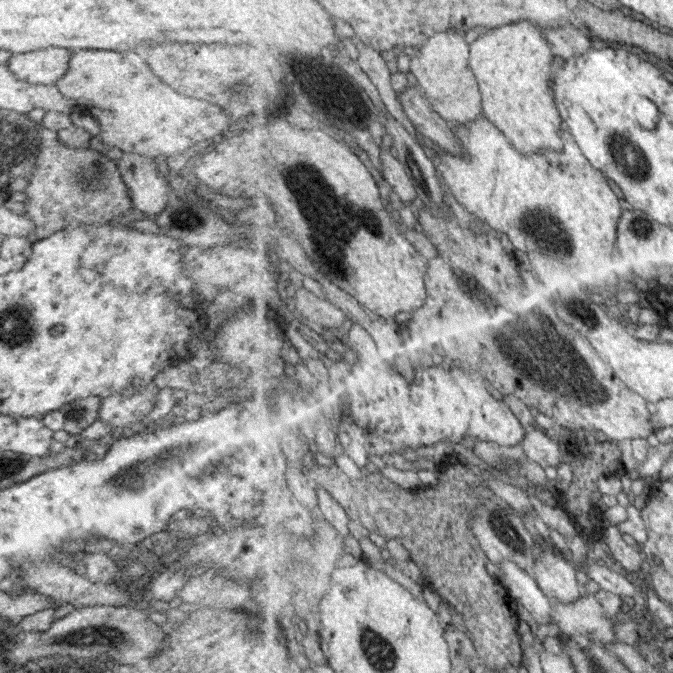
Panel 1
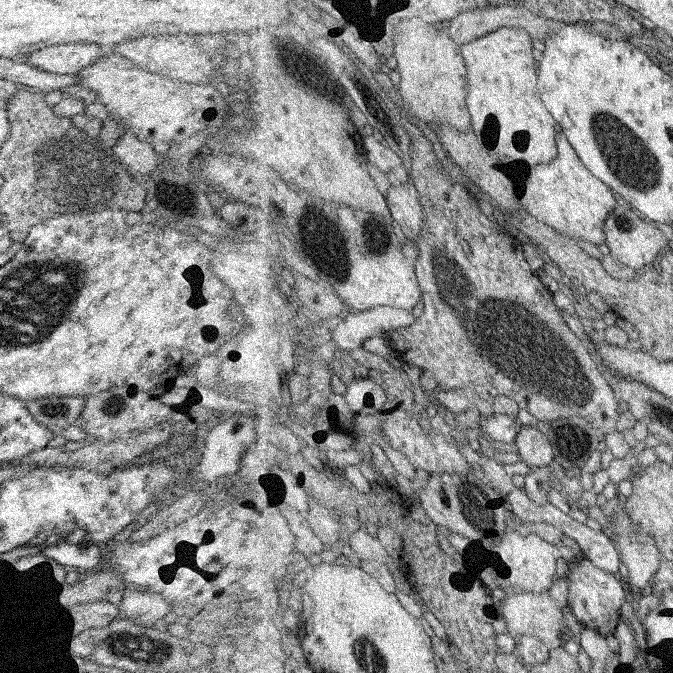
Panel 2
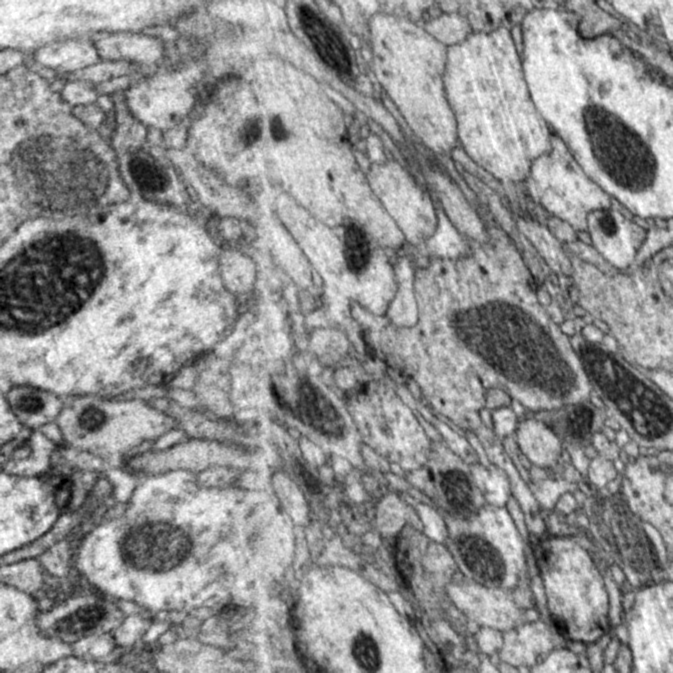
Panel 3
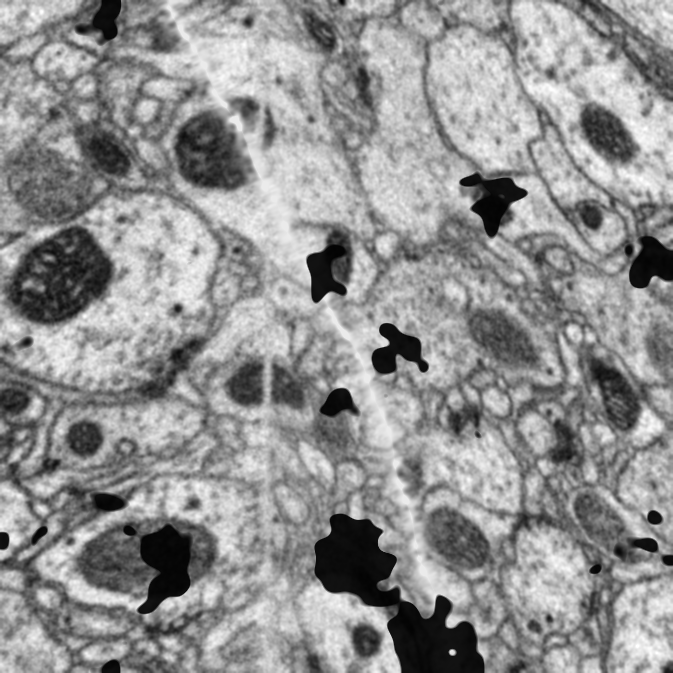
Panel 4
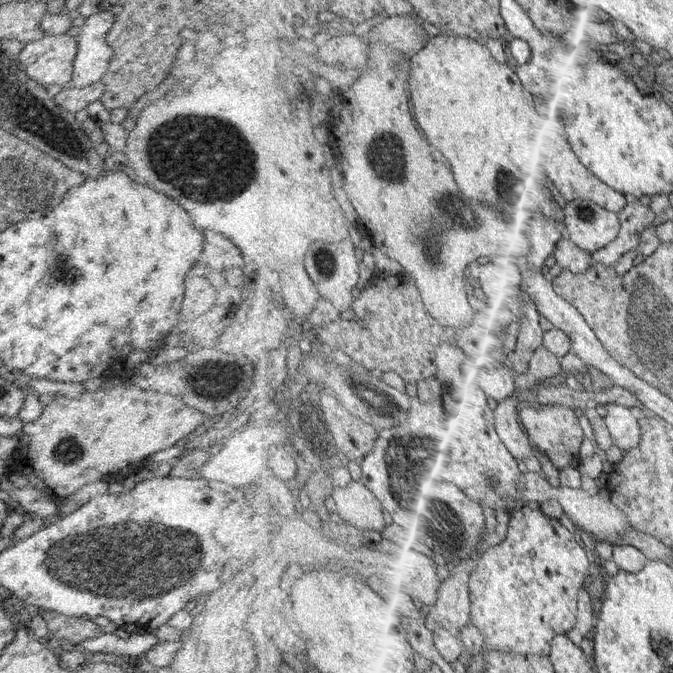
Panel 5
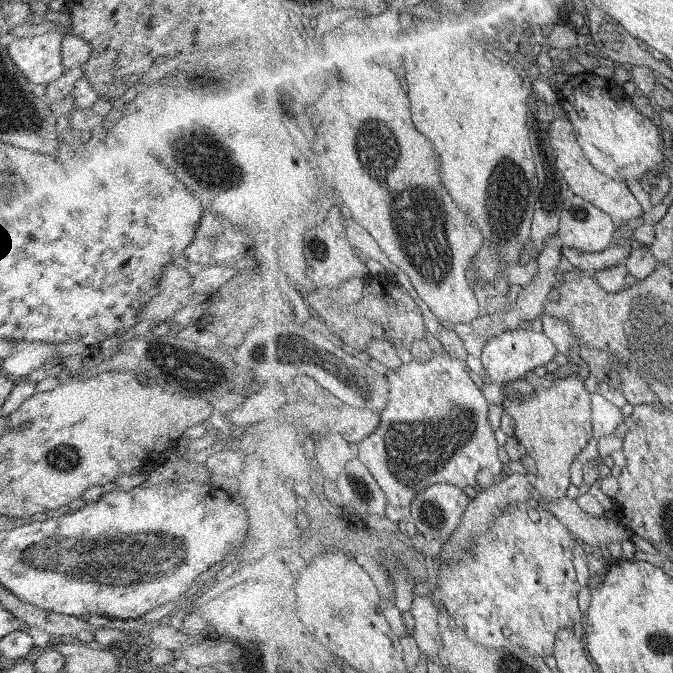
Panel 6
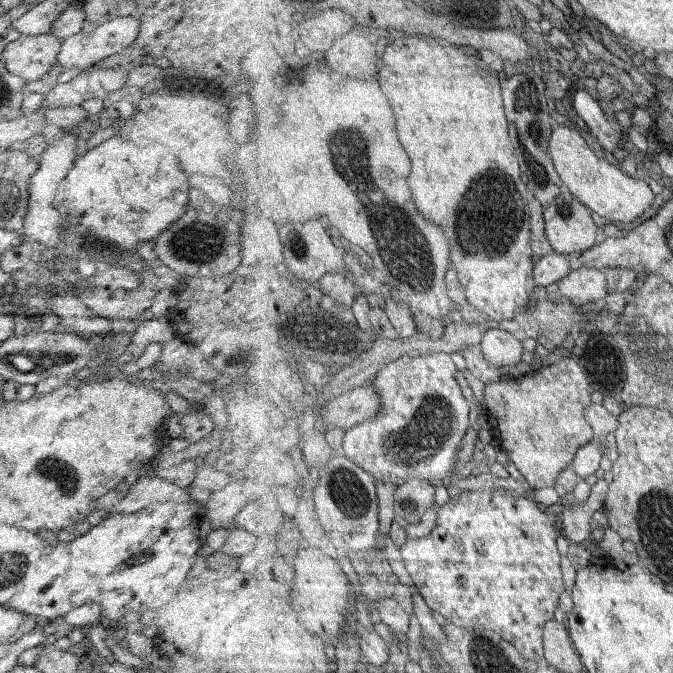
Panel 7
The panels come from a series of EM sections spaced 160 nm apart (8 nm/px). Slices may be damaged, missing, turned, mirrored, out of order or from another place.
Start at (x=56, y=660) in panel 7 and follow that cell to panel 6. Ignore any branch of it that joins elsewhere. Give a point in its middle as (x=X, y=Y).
(x=81, y=660)

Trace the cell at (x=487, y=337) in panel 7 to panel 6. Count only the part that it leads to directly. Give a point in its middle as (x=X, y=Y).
(x=505, y=359)

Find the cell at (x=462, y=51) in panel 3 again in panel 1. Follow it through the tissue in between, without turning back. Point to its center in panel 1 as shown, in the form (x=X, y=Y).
(x=515, y=64)

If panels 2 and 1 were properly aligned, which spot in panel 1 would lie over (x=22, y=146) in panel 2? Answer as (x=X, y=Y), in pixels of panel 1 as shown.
(x=17, y=148)

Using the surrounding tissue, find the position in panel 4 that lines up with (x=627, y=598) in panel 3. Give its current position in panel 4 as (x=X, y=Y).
(x=625, y=592)

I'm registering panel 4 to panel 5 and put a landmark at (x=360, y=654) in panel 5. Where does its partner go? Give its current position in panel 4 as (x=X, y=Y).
(x=363, y=653)

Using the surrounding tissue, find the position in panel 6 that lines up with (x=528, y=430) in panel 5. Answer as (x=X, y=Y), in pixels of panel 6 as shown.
(x=532, y=433)

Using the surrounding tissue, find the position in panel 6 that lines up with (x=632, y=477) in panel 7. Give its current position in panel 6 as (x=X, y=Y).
(x=638, y=474)

